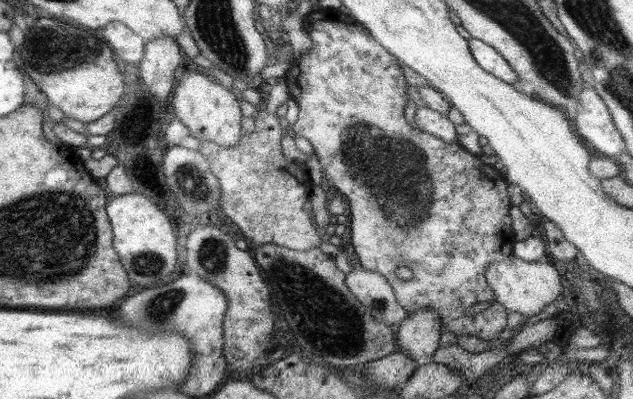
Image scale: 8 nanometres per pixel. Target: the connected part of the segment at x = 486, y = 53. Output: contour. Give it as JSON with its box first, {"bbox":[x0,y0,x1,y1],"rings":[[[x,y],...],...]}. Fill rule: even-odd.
{"bbox":[467,38,518,84],"rings":[[[468,38],[467,46],[472,59],[489,75],[501,80],[503,83],[512,84],[518,81],[518,76],[510,69],[510,66],[489,45],[479,39]]]}

